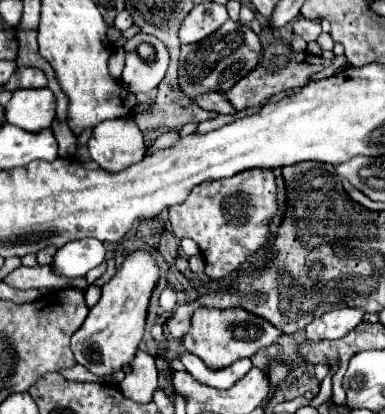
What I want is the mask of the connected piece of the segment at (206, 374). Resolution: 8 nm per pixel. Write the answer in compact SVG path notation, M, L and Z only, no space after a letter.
M181 354L181 362L185 364L185 368L193 374L193 378L205 386L217 388L217 390L227 390L231 388L235 382L239 382L249 370L251 370L251 360L243 358L239 362L233 362L231 366L223 368L223 370L211 370L203 364L201 358L197 358L195 354Z

